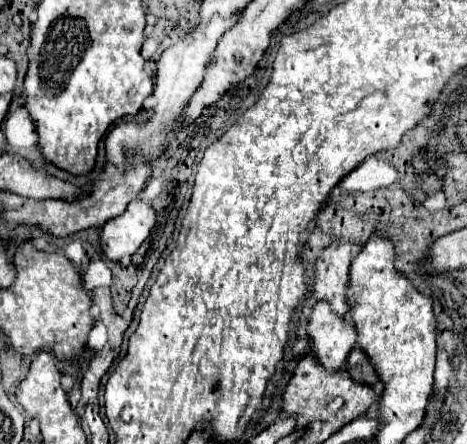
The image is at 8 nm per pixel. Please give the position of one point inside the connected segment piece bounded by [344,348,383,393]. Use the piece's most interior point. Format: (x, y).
(360, 369)

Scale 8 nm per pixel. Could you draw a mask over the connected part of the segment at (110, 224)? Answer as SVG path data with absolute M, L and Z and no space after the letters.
M132 200L124 214L108 220L100 232L100 246L108 260L118 262L138 252L156 224L156 212L150 204Z

